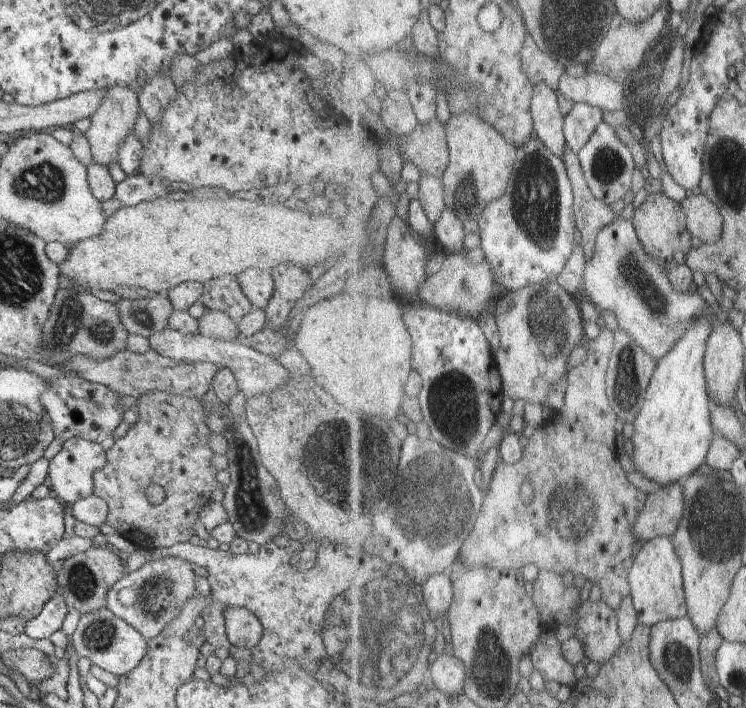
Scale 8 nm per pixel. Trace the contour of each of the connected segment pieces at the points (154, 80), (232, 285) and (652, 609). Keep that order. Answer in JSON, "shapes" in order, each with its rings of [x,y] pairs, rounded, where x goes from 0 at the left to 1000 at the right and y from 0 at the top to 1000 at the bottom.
{"shapes":[[[[209,106],[200,110],[186,133],[186,153],[204,177],[217,169],[221,155],[240,138],[240,130],[228,107]]],[[[308,388],[272,400],[267,427],[272,428],[277,438],[298,439],[319,453],[340,435],[324,412],[318,391]]],[[[890,756],[867,766],[854,785],[845,816],[849,828],[846,846],[857,862],[861,880],[879,884],[898,874],[924,870],[917,792],[902,758]]]]}

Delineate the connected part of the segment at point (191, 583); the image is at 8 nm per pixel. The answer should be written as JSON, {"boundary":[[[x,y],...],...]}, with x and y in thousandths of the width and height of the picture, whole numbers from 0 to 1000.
{"boundary":[[[239,787],[196,794],[182,806],[166,811],[142,838],[141,857],[178,884],[197,905],[212,898],[236,873],[249,847],[264,838],[263,812],[256,795]]]}

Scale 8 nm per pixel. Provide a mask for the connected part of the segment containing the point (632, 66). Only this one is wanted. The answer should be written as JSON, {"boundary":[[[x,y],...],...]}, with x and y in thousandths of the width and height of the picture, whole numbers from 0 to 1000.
{"boundary":[[[894,7],[869,31],[859,35],[847,34],[834,20],[826,23],[820,45],[815,47],[812,56],[803,68],[802,79],[790,90],[790,105],[810,103],[836,119],[849,100],[855,99],[863,90],[869,69],[878,61],[878,56],[882,56],[883,51],[887,51],[890,41],[897,35],[901,16],[898,7]]]}

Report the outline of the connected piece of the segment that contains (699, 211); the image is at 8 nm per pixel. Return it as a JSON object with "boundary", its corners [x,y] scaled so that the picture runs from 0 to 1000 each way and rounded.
{"boundary":[[[930,275],[917,285],[924,305],[924,321],[944,343],[961,343],[971,333],[971,302],[946,275]]]}

